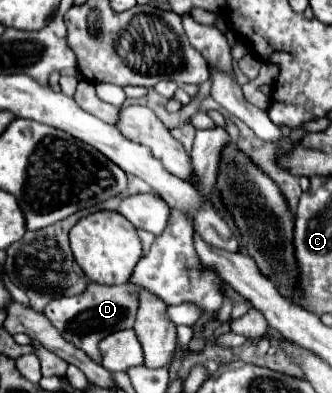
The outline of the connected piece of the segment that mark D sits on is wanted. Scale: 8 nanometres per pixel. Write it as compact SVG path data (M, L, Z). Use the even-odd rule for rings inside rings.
M91 284L83 294L79 296L61 296L51 300L45 308L43 314L47 320L61 332L61 336L71 342L73 346L81 348L93 362L101 364L99 356L99 340L105 338L111 332L133 328L135 314L137 314L137 296L135 296L135 286L133 284L123 284L123 286L103 286L103 284Z

